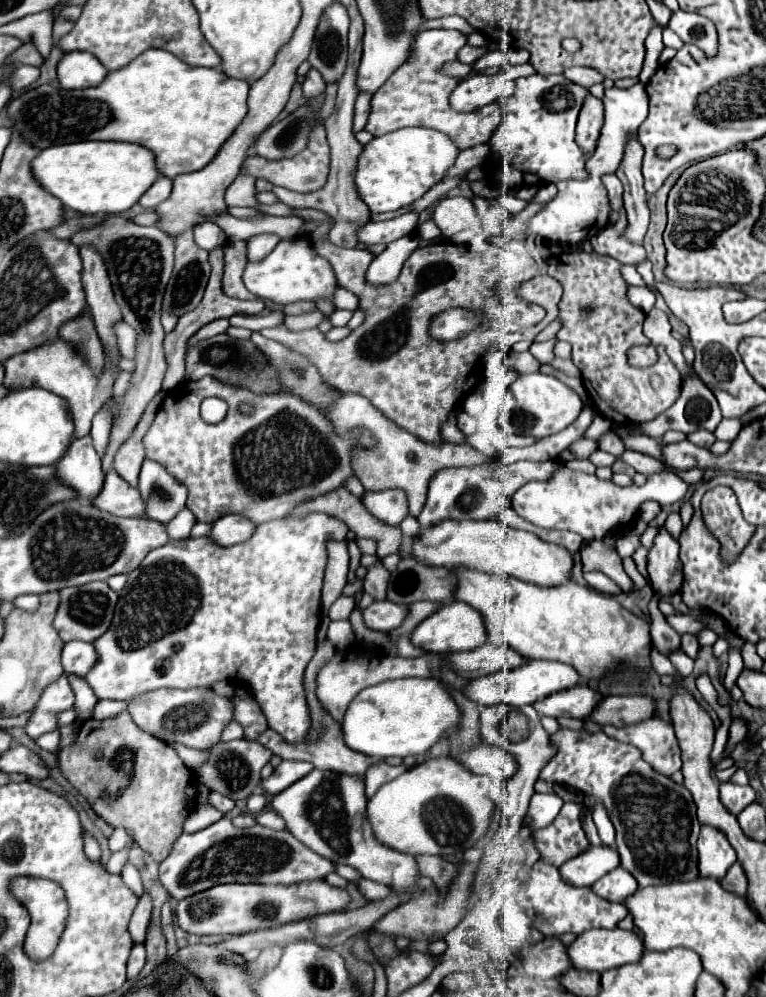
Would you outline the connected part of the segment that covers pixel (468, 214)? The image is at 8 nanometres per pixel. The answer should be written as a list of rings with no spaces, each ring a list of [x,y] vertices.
[[[442,197],[434,207],[434,221],[444,237],[452,237],[454,233],[480,223],[472,201],[466,197]]]

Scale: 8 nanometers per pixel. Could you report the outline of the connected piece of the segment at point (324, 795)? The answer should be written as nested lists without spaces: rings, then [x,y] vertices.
[[[312,771],[272,799],[272,809],[284,817],[286,829],[296,835],[314,853],[354,867],[364,879],[392,887],[398,895],[406,895],[406,901],[416,899],[424,893],[418,885],[416,859],[384,847],[374,839],[372,827],[366,817],[364,777],[352,777],[334,771]]]

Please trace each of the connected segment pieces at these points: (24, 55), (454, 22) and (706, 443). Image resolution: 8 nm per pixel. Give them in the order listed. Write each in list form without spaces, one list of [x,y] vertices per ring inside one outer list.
[[[30,43],[22,45],[22,47],[20,47],[18,51],[14,51],[6,61],[12,63],[12,65],[34,65],[34,67],[40,67],[40,65],[44,63],[42,55],[40,55],[40,53],[36,51],[36,47],[30,45]]]
[[[444,17],[444,19],[432,19],[426,21],[415,32],[414,37],[427,29],[458,29],[458,31],[462,31],[464,35],[470,35],[470,33],[474,31],[462,17]]]
[[[694,431],[694,433],[688,433],[686,439],[688,439],[690,443],[694,443],[694,445],[698,445],[698,447],[706,447],[706,449],[712,447],[712,443],[716,441],[714,433],[710,433],[710,431]]]

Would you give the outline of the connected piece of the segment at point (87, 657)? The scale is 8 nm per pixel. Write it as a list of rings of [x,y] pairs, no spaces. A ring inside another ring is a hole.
[[[86,641],[64,643],[64,649],[62,649],[64,673],[74,673],[84,677],[94,663],[96,663],[96,651],[92,643],[86,643]]]

